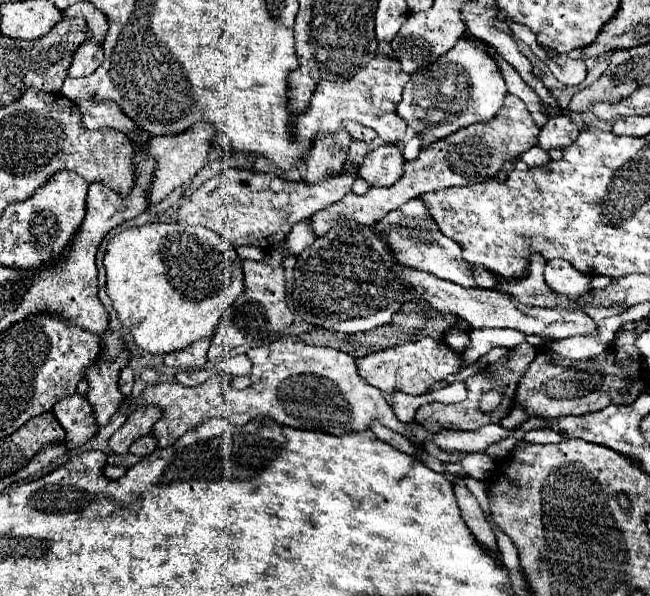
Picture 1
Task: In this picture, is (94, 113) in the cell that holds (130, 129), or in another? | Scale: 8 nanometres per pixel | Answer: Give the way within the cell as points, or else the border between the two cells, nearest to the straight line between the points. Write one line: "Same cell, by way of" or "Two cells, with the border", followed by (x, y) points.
Same cell, by way of (113, 114)

